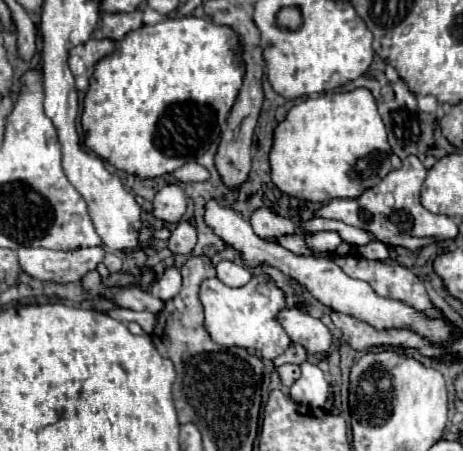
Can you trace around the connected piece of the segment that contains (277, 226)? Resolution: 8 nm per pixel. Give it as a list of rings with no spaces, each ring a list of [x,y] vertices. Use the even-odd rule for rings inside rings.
[[[257,209],[257,213],[253,213],[251,217],[251,225],[255,235],[265,241],[279,239],[283,235],[313,235],[301,225],[295,225],[293,221],[285,221],[285,217],[277,217],[277,213],[273,213],[271,209]]]

